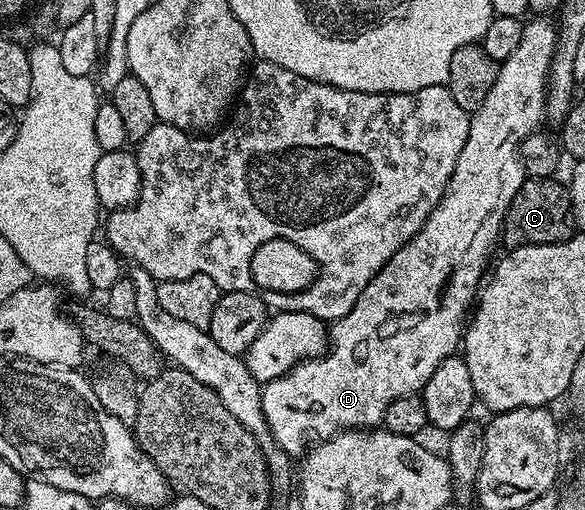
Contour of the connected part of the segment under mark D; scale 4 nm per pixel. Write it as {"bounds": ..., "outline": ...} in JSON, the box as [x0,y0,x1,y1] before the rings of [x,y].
{"bounds":[260,16,557,456],"outline":[[[536,16],[533,19],[533,22],[530,22],[530,20],[524,22],[522,40],[518,40],[518,48],[514,48],[514,52],[510,52],[510,56],[506,56],[506,60],[499,63],[496,79],[494,80],[494,88],[490,88],[489,94],[486,95],[486,100],[482,100],[482,108],[471,111],[468,119],[466,144],[462,144],[462,152],[458,154],[458,164],[454,164],[454,172],[446,184],[446,192],[442,196],[442,200],[438,200],[434,212],[430,212],[430,216],[422,224],[420,231],[406,245],[398,248],[398,252],[394,252],[394,256],[390,256],[390,260],[376,273],[374,280],[370,280],[370,284],[366,284],[366,288],[362,292],[362,296],[358,296],[354,308],[350,308],[350,312],[346,312],[346,316],[335,319],[331,323],[330,345],[320,357],[308,358],[304,362],[300,362],[292,370],[286,371],[282,376],[263,383],[260,391],[260,407],[264,413],[264,422],[268,425],[268,430],[274,436],[274,440],[284,449],[285,454],[289,456],[303,455],[309,449],[313,440],[332,438],[340,433],[341,430],[379,427],[383,423],[386,408],[390,408],[390,404],[394,400],[398,400],[402,396],[420,394],[425,384],[430,380],[430,376],[434,376],[434,368],[438,368],[438,364],[442,364],[442,360],[453,357],[457,353],[464,337],[466,323],[470,318],[470,311],[477,301],[478,291],[481,289],[482,283],[486,278],[486,271],[489,269],[488,257],[491,256],[496,242],[498,246],[498,243],[501,241],[504,217],[514,200],[514,196],[522,188],[526,177],[524,163],[520,161],[520,145],[531,134],[537,133],[541,129],[540,121],[543,123],[546,118],[544,105],[548,95],[548,73],[550,72],[552,57],[556,51],[557,23],[553,19],[551,22],[551,17],[548,16]]]}

